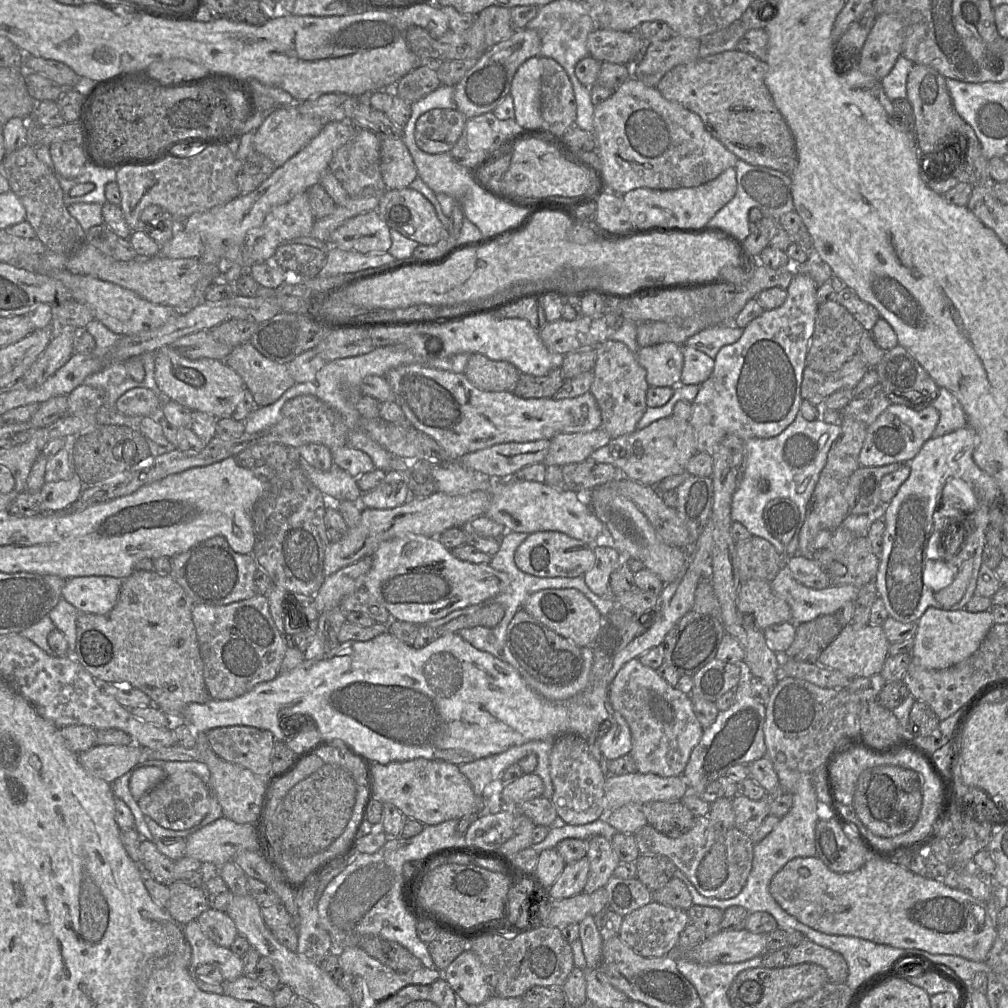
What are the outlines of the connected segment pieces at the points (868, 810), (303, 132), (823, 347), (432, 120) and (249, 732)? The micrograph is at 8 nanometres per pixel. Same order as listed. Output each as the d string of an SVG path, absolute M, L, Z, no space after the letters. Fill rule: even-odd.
M893 765L865 769L855 785L852 806L863 825L874 835L891 838L908 832L922 808L923 778L914 770Z
M295 104L272 111L254 133L254 149L282 166L296 155L325 124L319 118L302 116Z
M831 300L819 305L806 356L806 367L823 373L837 371L856 354L863 333L862 325L837 301Z
M457 109L429 110L416 122L416 144L429 154L450 152L460 138L466 121L467 117Z
M225 726L209 730L206 733L212 750L222 759L251 770L259 777L272 772L272 752L276 744L273 733L251 726Z

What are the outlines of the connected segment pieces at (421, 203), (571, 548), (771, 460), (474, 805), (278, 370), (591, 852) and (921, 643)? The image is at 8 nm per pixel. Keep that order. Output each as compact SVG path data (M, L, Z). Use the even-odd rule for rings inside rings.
M411 188L387 189L380 199L377 212L390 228L420 245L434 245L448 237L448 231L438 218L433 204L417 190Z
M535 532L529 534L518 547L515 554L515 563L522 572L536 577L583 577L594 566L595 554L593 548L561 532Z
M798 413L795 420L779 435L772 438L745 440L742 476L732 497L732 521L743 524L751 535L770 542L778 554L785 552L794 556L798 552L798 531L806 515L807 503L826 464L827 454L841 434L841 428L840 425L829 424L820 419L807 421ZM776 498L792 500L799 510L798 526L787 544L768 532L763 518L764 507Z
M425 758L388 764L372 761L370 771L375 799L382 803L392 803L406 818L414 818L424 825L437 825L447 820L481 813L482 797L474 793L469 780L456 764Z
M250 342L235 347L225 362L242 377L258 407L275 403L296 383L287 364L265 357Z
M594 836L587 840L586 856L590 868L583 892L592 893L606 885L620 862L611 840L603 836Z
M928 607L917 622L912 662L936 670L956 665L977 651L994 623L992 610L973 613L965 609L949 611Z

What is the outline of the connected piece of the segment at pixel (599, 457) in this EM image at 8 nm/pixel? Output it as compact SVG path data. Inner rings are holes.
M673 417L657 420L642 430L611 439L605 446L594 451L590 458L598 463L618 469L621 476L643 485L655 487L666 477L686 471L686 465L697 453L694 429L688 421Z

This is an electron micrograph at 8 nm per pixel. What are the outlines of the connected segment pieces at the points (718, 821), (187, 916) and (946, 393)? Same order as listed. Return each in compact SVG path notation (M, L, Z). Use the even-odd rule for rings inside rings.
M719 798L710 804L706 817L696 816L693 826L678 837L669 837L650 825L639 829L635 840L640 854L664 855L681 870L697 891L721 900L736 897L743 889L752 869L754 843L735 827L731 798Z
M176 880L168 886L170 898L166 911L179 924L186 925L208 910L209 902L201 888L195 888L185 881Z
M939 388L938 395L932 400L931 405L940 414L939 421L932 433L932 438L942 436L968 425L961 403L947 388Z

